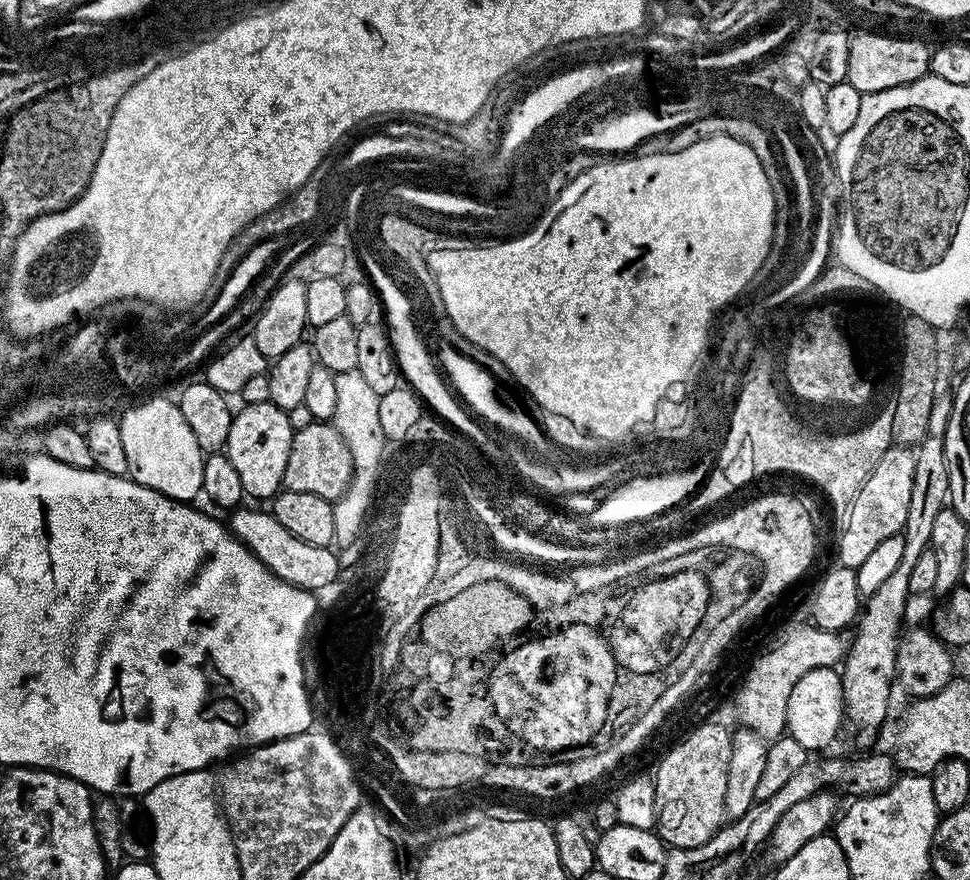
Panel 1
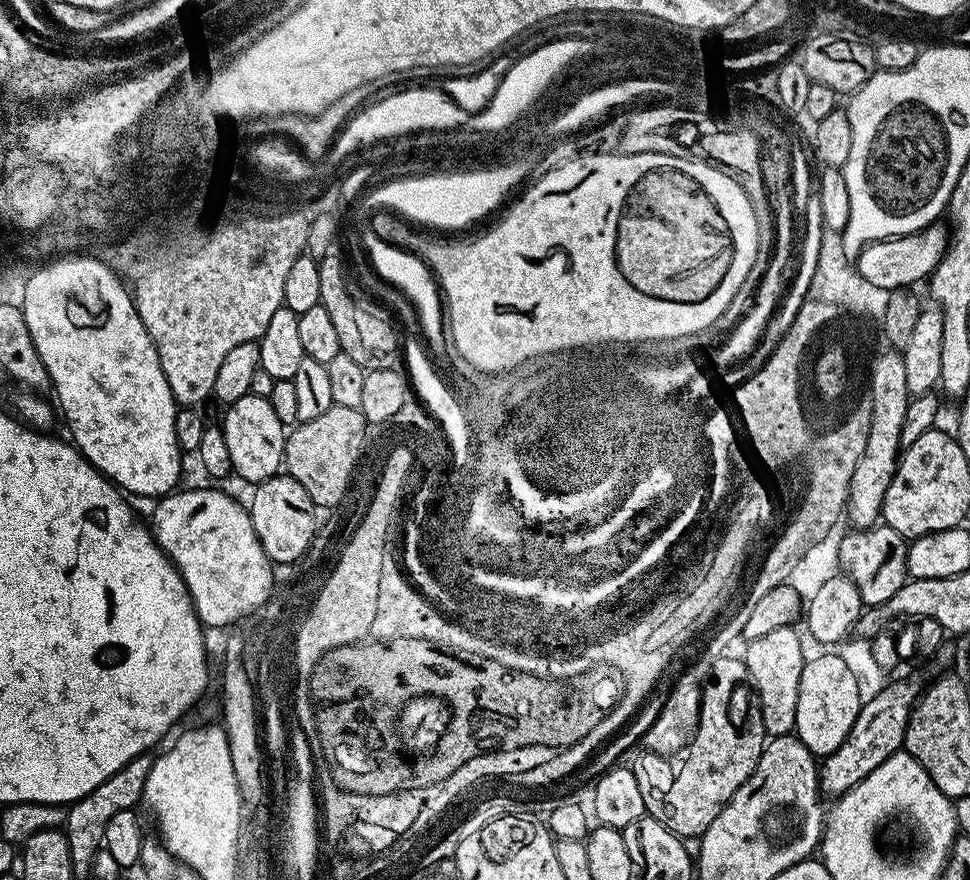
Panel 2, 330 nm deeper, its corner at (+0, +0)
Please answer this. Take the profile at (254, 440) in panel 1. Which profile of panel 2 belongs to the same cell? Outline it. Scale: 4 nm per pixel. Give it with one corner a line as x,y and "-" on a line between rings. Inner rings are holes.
251,394
238,398
238,402
227,405
222,421
226,434
226,446
230,449
232,471
238,477
249,480
249,485
255,486
264,480
277,475
284,463
284,442
286,426
274,414
274,406
270,406
267,396

